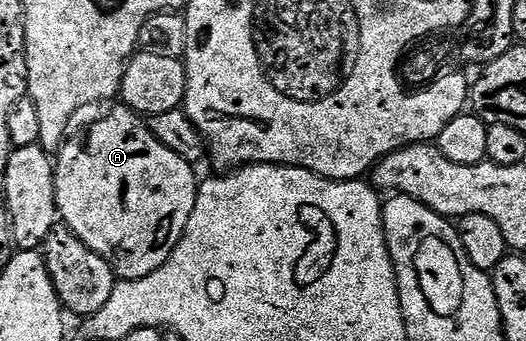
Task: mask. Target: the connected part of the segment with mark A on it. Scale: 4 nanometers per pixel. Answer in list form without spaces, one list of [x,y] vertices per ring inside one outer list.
[[[122,104],[116,106],[116,110],[111,110],[104,118],[97,119],[80,138],[68,137],[63,145],[59,147],[57,157],[54,159],[55,199],[57,200],[62,225],[69,227],[89,249],[97,252],[97,256],[105,259],[115,269],[116,279],[134,280],[157,272],[157,268],[161,268],[161,264],[165,264],[165,260],[169,260],[173,248],[177,248],[177,244],[185,232],[185,224],[189,224],[189,216],[193,216],[193,204],[195,203],[197,189],[196,167],[181,156],[177,156],[177,152],[165,148],[165,144],[161,144],[161,140],[157,140],[157,136],[153,136],[150,125],[135,111],[128,110]]]

